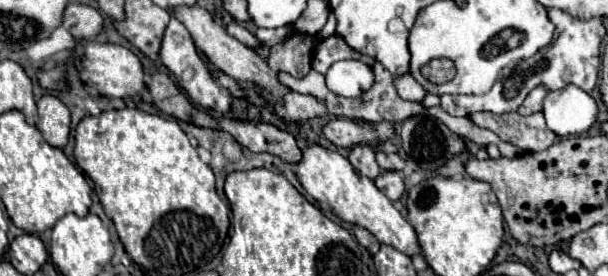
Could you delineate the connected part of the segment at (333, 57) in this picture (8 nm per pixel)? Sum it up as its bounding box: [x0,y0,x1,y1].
[313,35,361,73]

